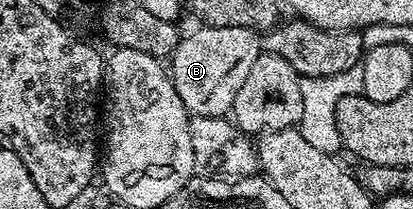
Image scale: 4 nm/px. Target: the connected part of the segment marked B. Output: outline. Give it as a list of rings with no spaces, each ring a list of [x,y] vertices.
[[[200,25],[197,28],[197,31],[185,34],[171,53],[172,84],[178,89],[178,97],[182,97],[182,105],[186,105],[189,116],[219,119],[231,112],[238,89],[242,89],[254,61],[262,54],[262,35],[245,27]]]

